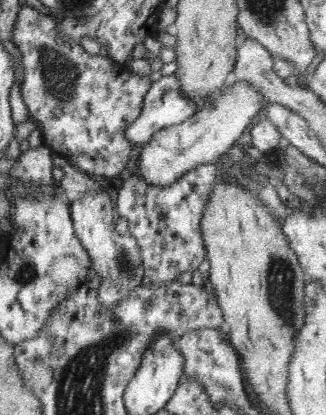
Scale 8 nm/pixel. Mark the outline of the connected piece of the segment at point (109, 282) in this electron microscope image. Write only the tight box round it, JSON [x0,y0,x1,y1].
[70,185,142,311]

